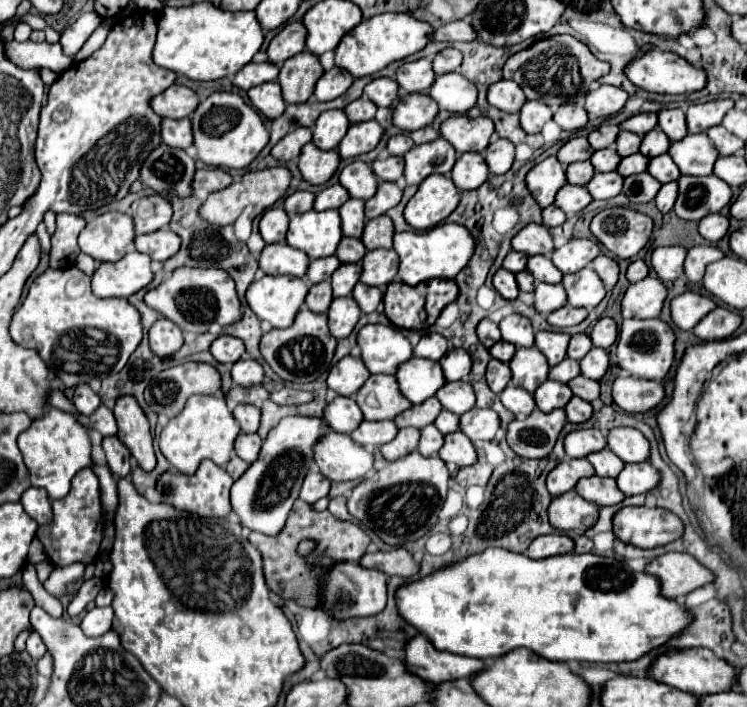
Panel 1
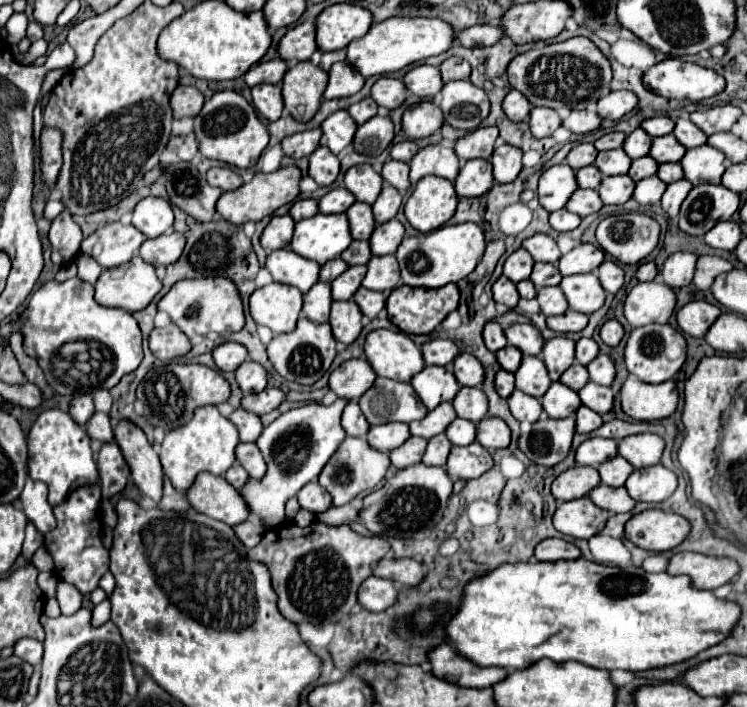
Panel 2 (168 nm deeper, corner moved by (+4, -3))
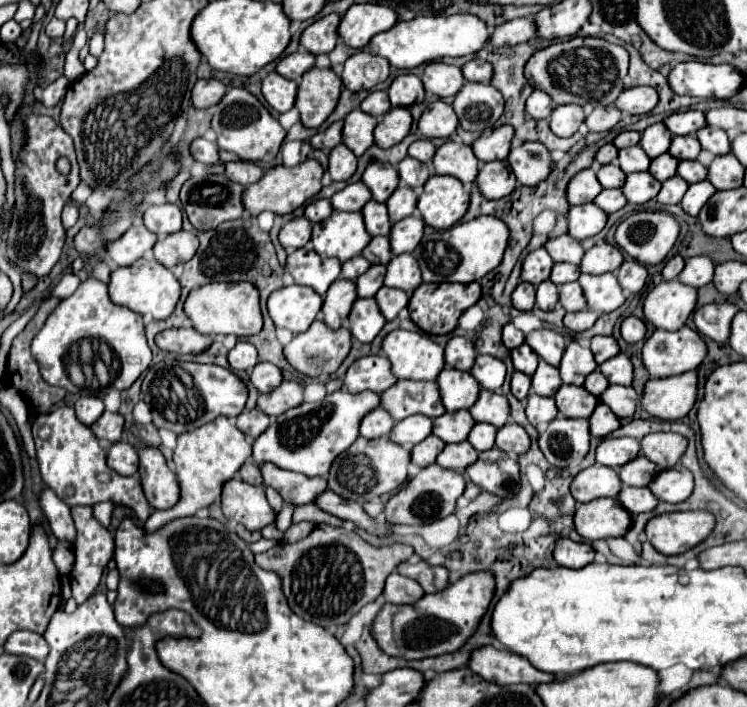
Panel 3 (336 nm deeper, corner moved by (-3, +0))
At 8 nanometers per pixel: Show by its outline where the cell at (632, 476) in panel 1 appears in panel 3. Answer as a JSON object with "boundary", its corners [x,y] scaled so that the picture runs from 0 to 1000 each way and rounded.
{"boundary":[[[904,658],[898,663],[885,666],[874,683],[869,686],[869,692],[880,700],[882,709],[890,711],[912,711],[917,706],[922,706],[922,700],[928,697],[928,669],[922,669],[914,658]]]}

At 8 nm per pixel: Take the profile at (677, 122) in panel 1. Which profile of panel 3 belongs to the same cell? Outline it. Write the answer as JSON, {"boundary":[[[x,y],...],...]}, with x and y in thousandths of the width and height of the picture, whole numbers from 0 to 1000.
{"boundary":[[[941,180],[938,185],[930,188],[933,197],[938,199],[938,208],[957,216],[957,219],[971,219],[979,216],[979,202],[973,197],[973,188],[957,180]]]}

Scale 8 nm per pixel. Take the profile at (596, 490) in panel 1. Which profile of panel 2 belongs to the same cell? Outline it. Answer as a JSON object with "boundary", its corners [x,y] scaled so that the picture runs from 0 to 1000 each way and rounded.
{"boundary":[[[801,687],[798,693],[790,693],[787,704],[806,721],[814,721],[819,727],[827,724],[843,724],[849,719],[849,707],[843,704],[843,699],[838,696],[835,687],[822,690],[822,687]]]}

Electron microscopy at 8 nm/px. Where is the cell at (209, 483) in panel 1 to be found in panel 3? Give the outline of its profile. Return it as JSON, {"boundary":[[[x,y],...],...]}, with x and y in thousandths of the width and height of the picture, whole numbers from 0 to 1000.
{"boundary":[[[309,678],[299,689],[296,720],[304,734],[315,734],[333,751],[349,751],[371,737],[371,726],[357,711],[355,692],[333,686],[323,678]]]}

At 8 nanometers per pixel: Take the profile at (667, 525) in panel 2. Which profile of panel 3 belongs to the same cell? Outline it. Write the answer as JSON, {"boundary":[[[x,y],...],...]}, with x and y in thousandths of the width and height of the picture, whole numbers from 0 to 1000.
{"boundary":[[[949,723],[888,726],[866,740],[871,771],[888,785],[909,785],[941,768],[957,745],[957,728]]]}

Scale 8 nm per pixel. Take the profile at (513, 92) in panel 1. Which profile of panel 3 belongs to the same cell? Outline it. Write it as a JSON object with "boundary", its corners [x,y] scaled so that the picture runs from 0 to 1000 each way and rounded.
{"boundary":[[[716,126],[711,132],[711,137],[705,140],[705,160],[714,168],[732,168],[732,163],[740,160],[740,140],[735,140],[735,134],[730,134],[730,129]]]}

